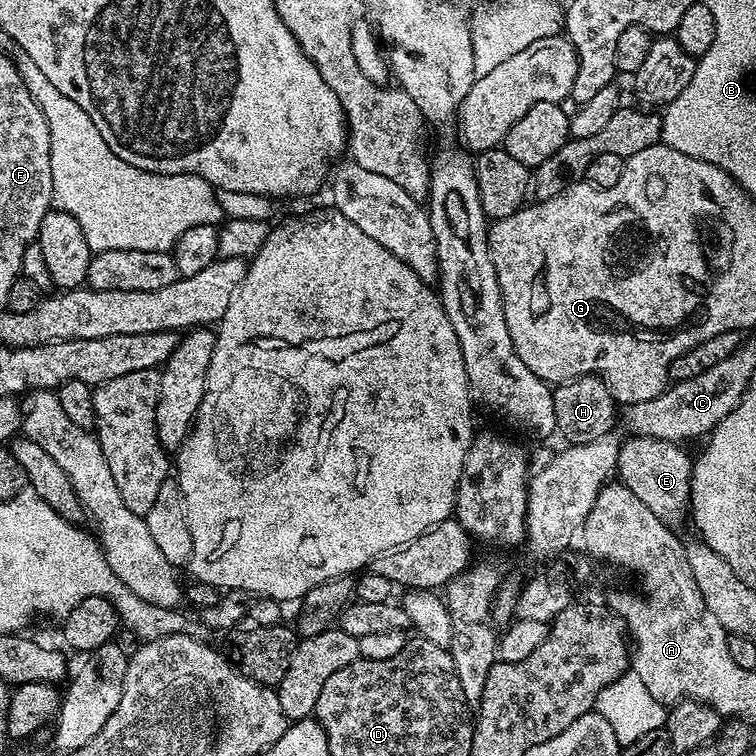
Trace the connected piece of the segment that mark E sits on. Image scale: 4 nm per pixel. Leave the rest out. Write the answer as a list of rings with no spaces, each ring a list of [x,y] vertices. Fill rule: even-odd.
[[[628,436],[621,443],[616,463],[619,483],[626,485],[634,498],[638,498],[668,528],[679,529],[679,524],[690,516],[690,486],[692,485],[693,457],[683,452],[674,440],[650,438],[649,436]]]

